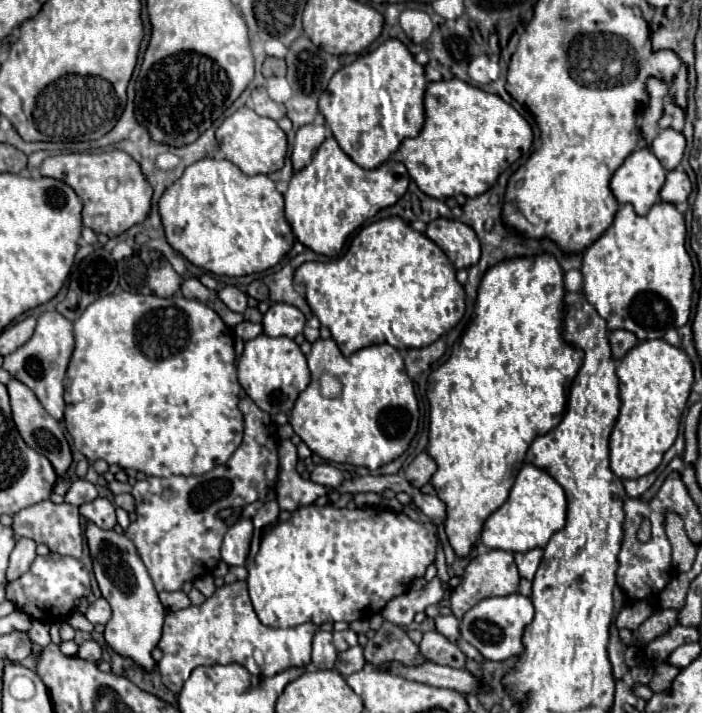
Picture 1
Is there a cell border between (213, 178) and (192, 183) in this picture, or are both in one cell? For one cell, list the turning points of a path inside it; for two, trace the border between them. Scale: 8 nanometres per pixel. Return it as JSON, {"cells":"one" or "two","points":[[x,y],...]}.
{"cells":"one","points":[[203,178]]}

